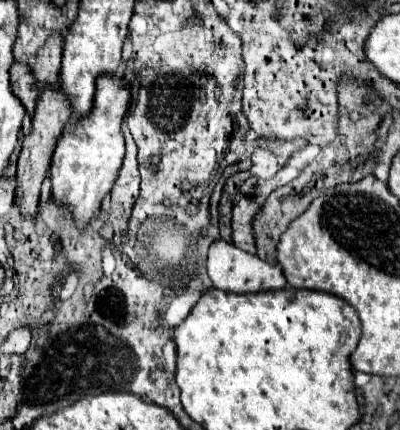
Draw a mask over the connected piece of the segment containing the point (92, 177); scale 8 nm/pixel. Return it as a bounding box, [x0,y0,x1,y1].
[50,76,130,230]

